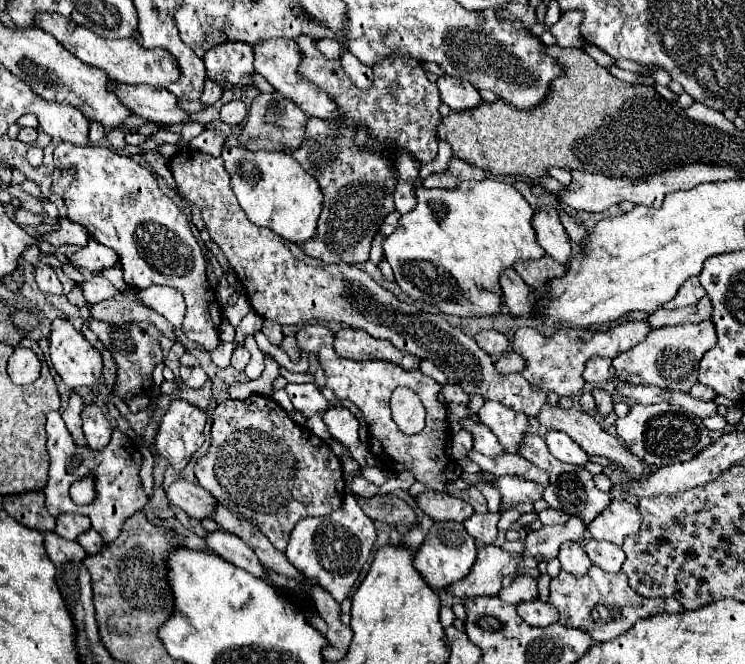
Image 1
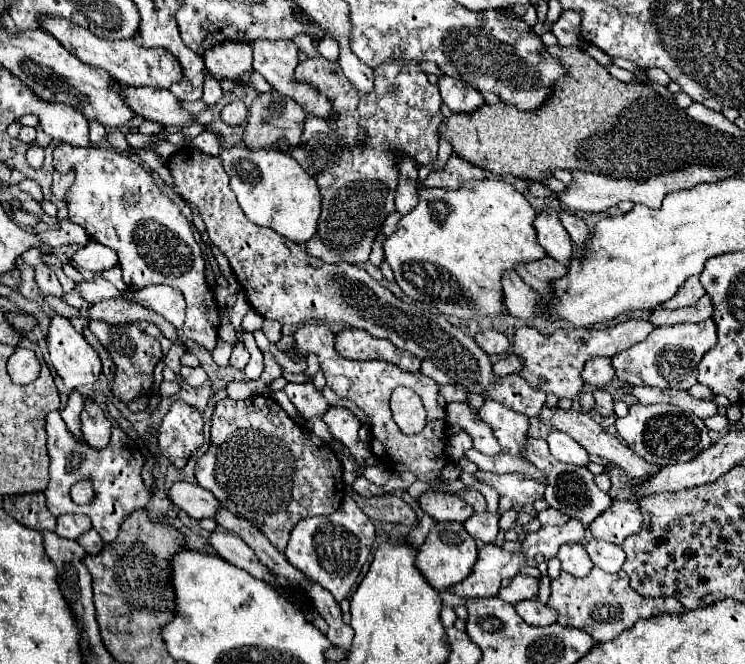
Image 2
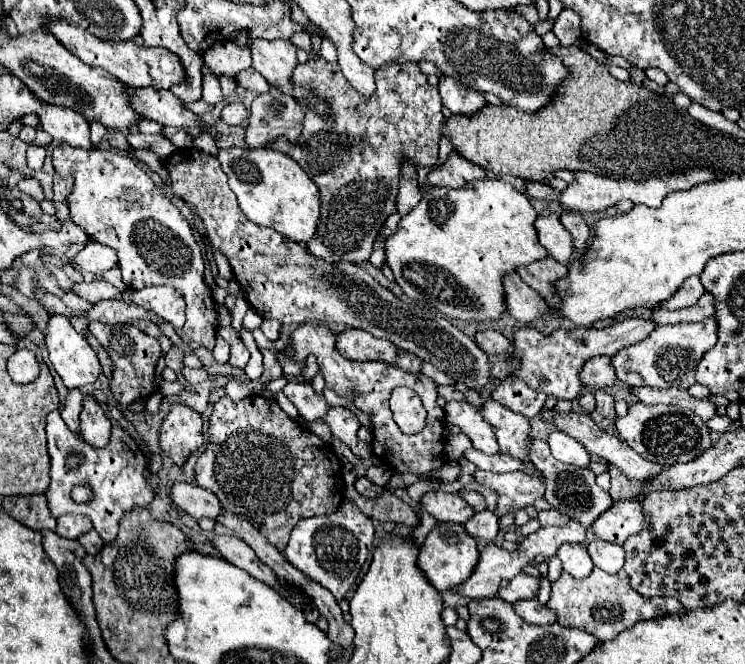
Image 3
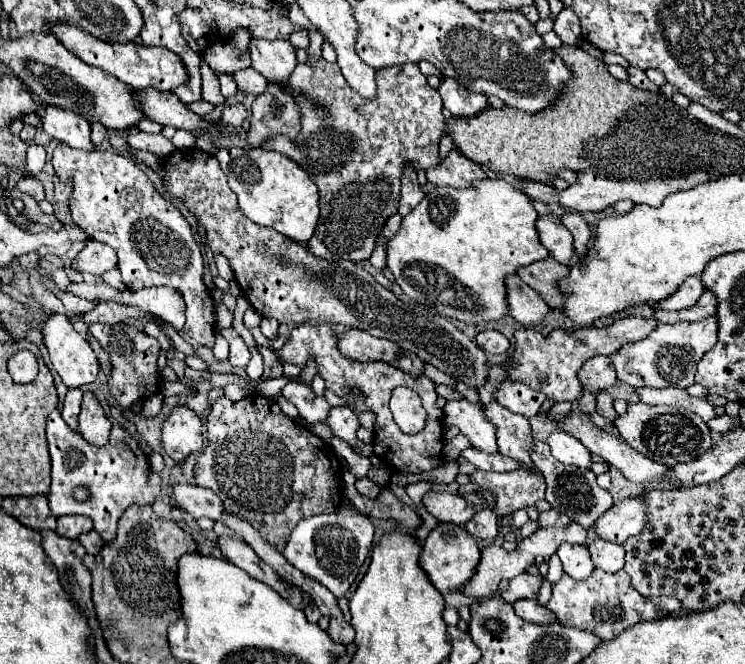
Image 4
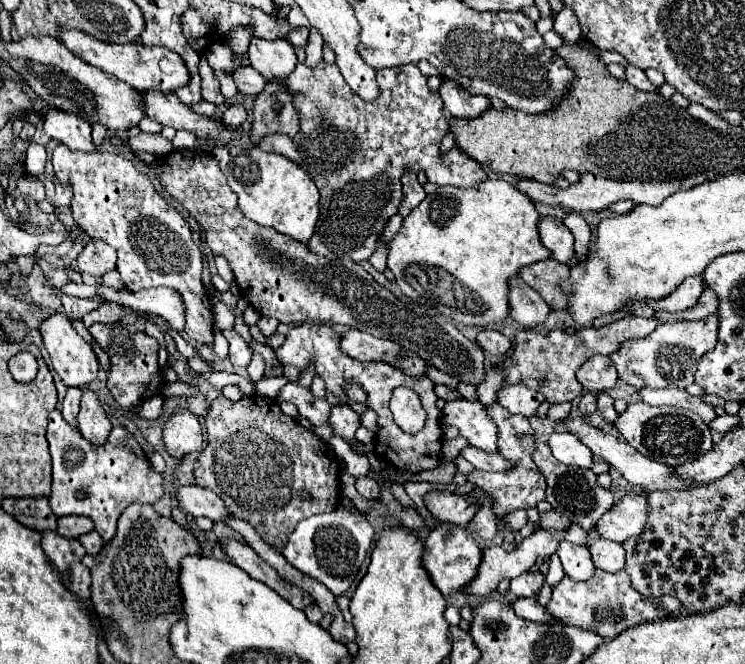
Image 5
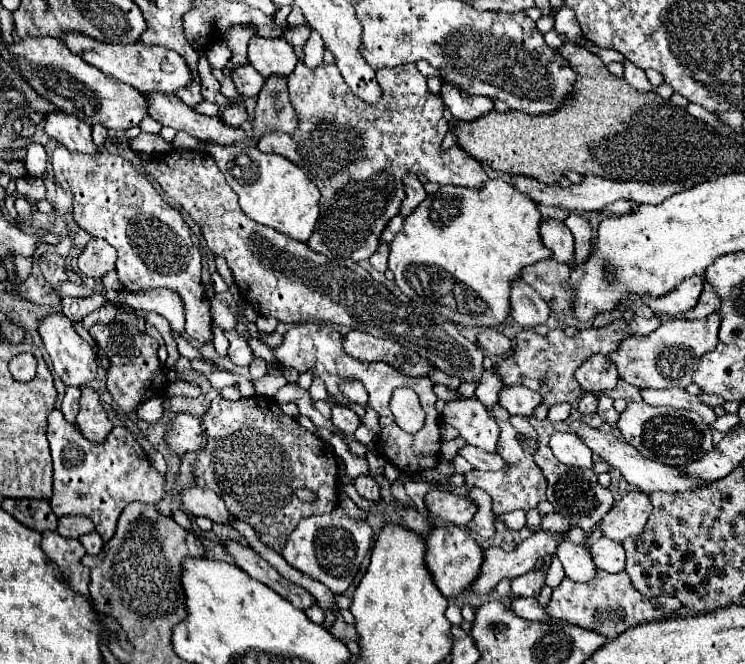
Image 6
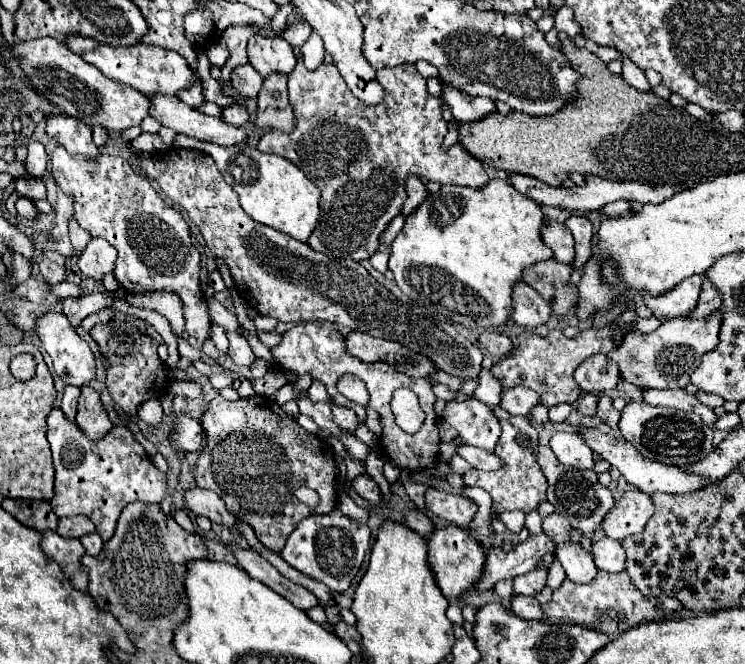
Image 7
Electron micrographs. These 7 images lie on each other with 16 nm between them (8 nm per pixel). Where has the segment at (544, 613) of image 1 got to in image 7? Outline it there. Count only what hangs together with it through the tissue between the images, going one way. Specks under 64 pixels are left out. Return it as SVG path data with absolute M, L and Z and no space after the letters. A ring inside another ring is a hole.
M514 596L510 602L510 610L516 616L526 618L526 620L542 620L544 618L538 600L532 596Z

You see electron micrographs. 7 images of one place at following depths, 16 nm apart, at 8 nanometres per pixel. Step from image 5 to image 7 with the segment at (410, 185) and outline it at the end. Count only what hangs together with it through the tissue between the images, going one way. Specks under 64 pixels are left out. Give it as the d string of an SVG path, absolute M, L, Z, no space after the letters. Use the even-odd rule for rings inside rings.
M408 176L408 180L406 180L406 188L408 188L408 200L404 202L404 216L408 216L408 214L412 214L414 210L416 210L416 206L424 200L424 196L426 196L426 186L420 182L420 178L416 178L416 176Z

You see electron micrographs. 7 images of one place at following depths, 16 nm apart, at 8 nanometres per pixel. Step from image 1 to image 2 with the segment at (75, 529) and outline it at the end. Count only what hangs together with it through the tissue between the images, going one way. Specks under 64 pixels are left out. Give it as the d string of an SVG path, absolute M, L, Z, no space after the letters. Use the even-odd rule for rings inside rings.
M64 514L58 518L56 534L68 540L76 540L80 534L88 532L92 528L92 522L88 516L78 516L78 514Z

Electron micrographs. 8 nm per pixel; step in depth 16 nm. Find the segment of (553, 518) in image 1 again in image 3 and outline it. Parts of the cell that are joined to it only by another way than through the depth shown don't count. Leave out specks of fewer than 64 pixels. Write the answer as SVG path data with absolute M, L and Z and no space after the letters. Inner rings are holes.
M554 508L552 510L546 510L546 512L540 512L538 514L538 520L540 520L540 526L566 526L570 522L568 516L556 512Z

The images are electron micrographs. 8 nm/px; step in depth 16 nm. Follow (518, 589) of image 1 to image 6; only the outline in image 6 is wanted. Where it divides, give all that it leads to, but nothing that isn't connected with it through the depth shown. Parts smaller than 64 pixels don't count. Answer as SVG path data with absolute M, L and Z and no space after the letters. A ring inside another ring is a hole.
M538 566L536 570L532 570L528 574L522 574L522 576L516 576L512 580L510 598L516 598L516 596L538 596L540 590L544 588L544 584L546 584L546 570L542 570L542 566Z

